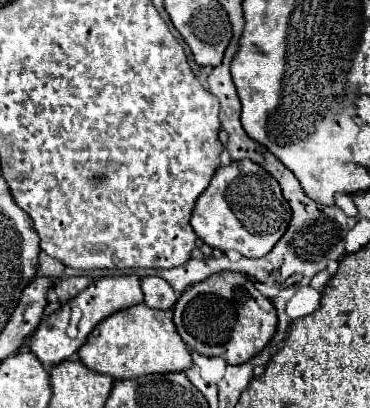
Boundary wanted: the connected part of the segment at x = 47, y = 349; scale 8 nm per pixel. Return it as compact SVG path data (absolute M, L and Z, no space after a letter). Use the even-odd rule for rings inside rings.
M117 275L117 277L95 279L85 291L81 291L77 297L61 305L53 315L47 317L47 321L43 321L35 329L35 333L31 335L29 347L43 365L59 365L61 361L67 361L73 353L77 353L77 349L87 341L89 333L97 327L97 323L137 303L143 303L143 291L139 287L139 277Z

